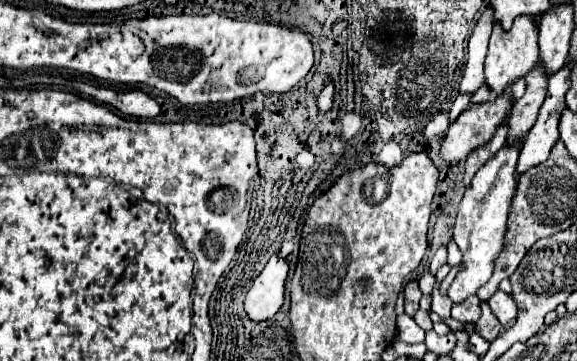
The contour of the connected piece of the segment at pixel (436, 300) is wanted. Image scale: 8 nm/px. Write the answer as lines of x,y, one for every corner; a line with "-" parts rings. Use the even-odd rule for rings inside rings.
435,282
432,295
432,311
440,317
448,317
448,297
440,294
440,283

